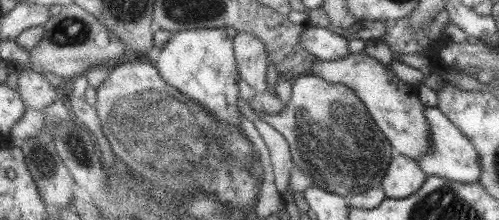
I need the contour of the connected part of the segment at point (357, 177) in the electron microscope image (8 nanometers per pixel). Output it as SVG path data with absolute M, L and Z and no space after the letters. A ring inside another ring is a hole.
M311 74L294 77L291 85L291 98L284 110L271 116L265 114L263 120L288 142L292 165L311 177L313 186L342 195L346 200L368 188L379 187L395 149L371 120L360 99L347 86L329 83Z

